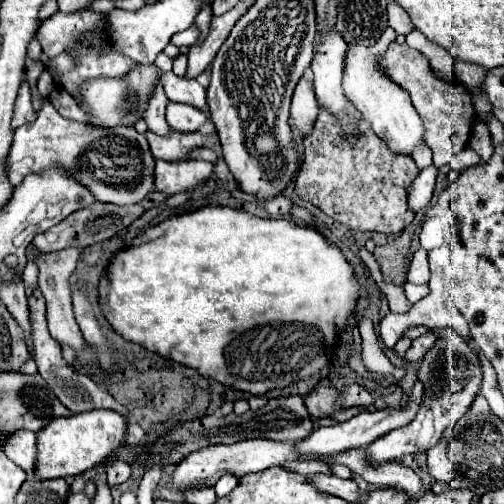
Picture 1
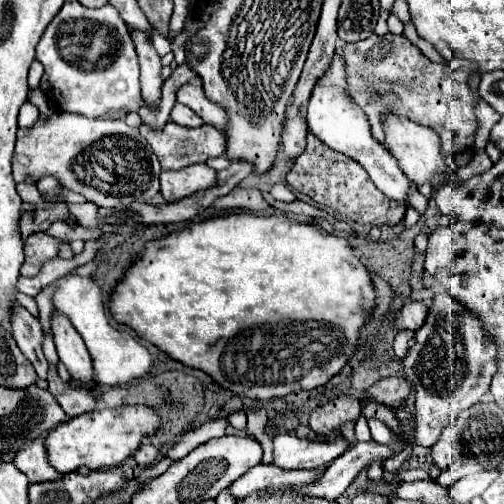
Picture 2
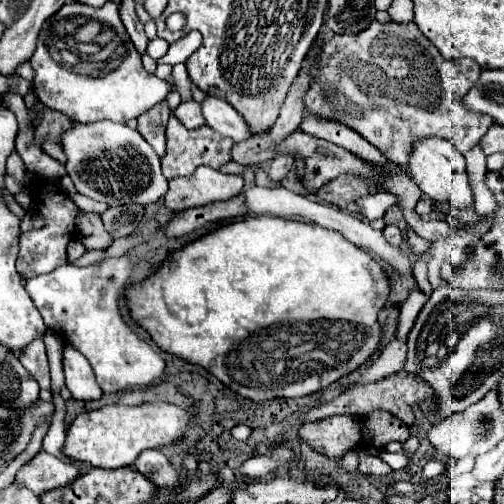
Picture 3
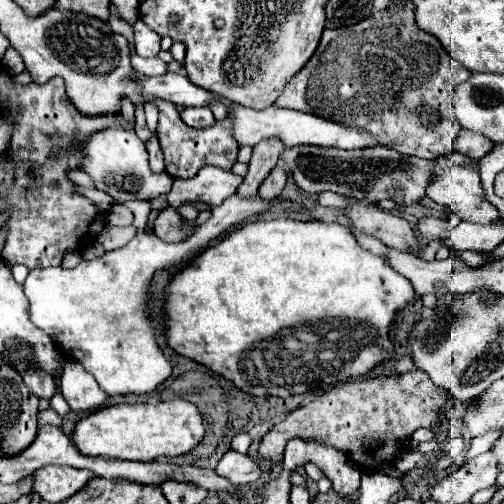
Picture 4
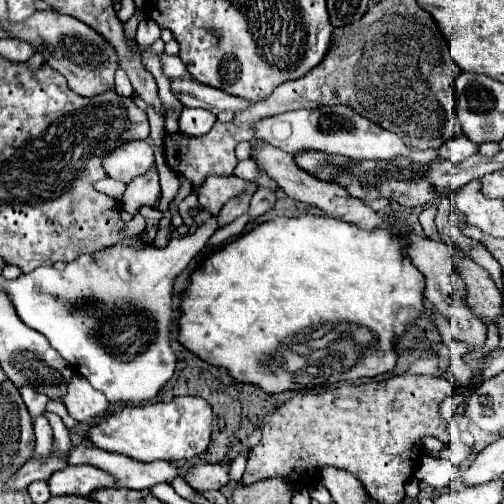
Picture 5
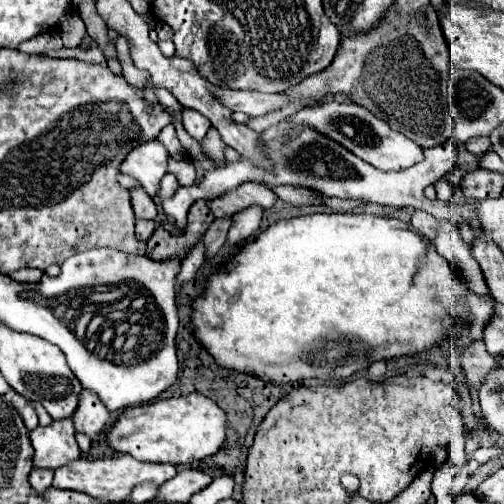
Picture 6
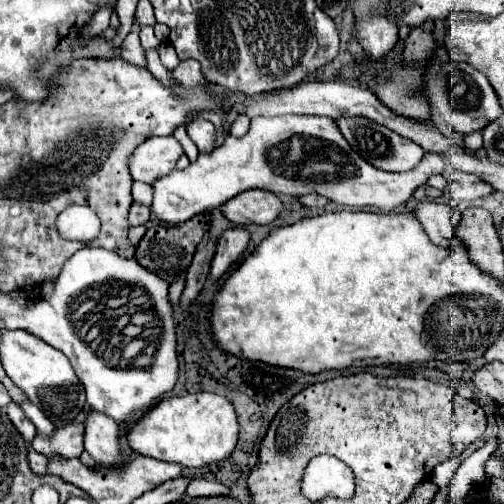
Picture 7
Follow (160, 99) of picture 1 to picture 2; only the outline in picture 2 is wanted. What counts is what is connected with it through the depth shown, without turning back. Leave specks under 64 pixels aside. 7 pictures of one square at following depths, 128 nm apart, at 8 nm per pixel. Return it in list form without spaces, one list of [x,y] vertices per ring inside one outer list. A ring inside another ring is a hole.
[[[134,30],[132,32],[132,40],[136,44],[136,52],[140,58],[140,82],[142,82],[142,98],[144,98],[144,106],[148,108],[156,108],[160,102],[160,94],[162,94],[162,60],[156,52],[156,48],[152,46],[152,42],[148,40],[148,36],[144,32]]]

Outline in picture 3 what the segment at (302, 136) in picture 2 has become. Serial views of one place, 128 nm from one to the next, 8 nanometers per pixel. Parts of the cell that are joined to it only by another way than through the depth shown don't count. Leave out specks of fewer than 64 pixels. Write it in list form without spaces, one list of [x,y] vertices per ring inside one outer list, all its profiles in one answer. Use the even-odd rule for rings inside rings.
[[[276,154],[276,158],[268,164],[268,176],[274,182],[280,182],[294,168],[294,160],[296,158],[292,154]]]

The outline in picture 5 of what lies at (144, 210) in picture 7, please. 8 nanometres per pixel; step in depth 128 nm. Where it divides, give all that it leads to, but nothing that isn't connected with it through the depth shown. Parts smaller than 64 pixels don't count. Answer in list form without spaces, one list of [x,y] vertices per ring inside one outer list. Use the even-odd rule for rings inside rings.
[[[152,166],[146,174],[138,176],[132,184],[126,186],[124,198],[122,198],[122,208],[126,212],[138,214],[142,206],[156,206],[160,198],[160,182],[158,182],[158,170]]]

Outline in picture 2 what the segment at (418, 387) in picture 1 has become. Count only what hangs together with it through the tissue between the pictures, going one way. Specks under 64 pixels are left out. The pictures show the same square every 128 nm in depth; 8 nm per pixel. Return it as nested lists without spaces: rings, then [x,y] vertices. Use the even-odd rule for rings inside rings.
[[[276,434],[274,436],[274,464],[280,468],[312,470],[312,468],[318,468],[336,460],[348,448],[350,448],[350,442],[342,434],[324,442],[296,438],[292,434]]]

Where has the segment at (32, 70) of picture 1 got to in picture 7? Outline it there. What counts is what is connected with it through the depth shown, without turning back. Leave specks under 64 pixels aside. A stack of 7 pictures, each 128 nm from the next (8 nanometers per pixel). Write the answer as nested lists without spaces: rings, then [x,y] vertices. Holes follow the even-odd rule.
[[[174,136],[150,138],[136,148],[136,152],[128,158],[128,168],[134,180],[154,184],[160,176],[170,174],[176,166],[176,160],[184,154],[182,146]]]

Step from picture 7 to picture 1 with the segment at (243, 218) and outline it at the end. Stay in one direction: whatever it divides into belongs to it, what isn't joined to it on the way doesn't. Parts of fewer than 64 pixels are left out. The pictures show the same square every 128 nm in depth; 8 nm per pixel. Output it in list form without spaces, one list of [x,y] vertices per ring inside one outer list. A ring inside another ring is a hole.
[[[156,160],[154,188],[162,194],[174,196],[182,190],[196,186],[198,182],[208,180],[210,174],[212,174],[210,162],[202,162],[202,160],[178,160],[178,162]]]

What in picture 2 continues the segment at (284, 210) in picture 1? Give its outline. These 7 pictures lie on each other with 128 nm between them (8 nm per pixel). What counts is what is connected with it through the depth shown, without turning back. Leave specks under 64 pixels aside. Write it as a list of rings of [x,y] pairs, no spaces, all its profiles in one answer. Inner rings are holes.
[[[234,188],[228,196],[222,196],[214,202],[216,208],[248,208],[252,212],[270,212],[272,204],[268,204],[260,190],[244,190]]]

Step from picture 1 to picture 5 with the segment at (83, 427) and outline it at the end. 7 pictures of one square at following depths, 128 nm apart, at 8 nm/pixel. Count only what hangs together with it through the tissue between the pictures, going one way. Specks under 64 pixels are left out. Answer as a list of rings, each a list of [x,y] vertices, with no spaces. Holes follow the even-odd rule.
[[[180,396],[172,402],[156,402],[156,404],[138,404],[124,406],[122,410],[106,416],[96,426],[88,430],[88,440],[92,446],[126,454],[140,462],[154,460],[184,460],[202,454],[210,444],[212,432],[212,410],[204,398],[198,396]]]

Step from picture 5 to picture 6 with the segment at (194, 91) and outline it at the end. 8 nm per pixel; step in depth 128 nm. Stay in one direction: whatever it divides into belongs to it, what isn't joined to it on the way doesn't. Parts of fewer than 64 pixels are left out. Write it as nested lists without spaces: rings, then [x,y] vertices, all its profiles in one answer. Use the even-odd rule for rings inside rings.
[[[214,88],[214,96],[232,112],[244,112],[248,116],[264,116],[266,112],[282,108],[290,102],[284,94],[262,94],[250,90],[228,90],[228,88]]]

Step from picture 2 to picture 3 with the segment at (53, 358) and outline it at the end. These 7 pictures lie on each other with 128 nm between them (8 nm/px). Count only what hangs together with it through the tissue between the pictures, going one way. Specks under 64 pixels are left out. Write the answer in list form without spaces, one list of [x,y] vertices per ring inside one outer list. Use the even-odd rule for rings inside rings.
[[[53,394],[53,404],[55,406],[55,414],[51,426],[45,435],[42,447],[51,455],[56,456],[63,462],[70,462],[76,467],[80,467],[80,461],[70,461],[62,454],[62,446],[66,437],[66,428],[64,424],[64,417],[66,414],[66,403],[60,394]]]

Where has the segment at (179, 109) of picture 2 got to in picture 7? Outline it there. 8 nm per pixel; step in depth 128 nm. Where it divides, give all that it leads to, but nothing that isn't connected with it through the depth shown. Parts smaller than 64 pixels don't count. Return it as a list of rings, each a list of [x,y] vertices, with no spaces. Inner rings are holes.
[[[190,120],[186,124],[188,128],[188,136],[194,140],[194,144],[198,146],[200,152],[208,152],[208,150],[214,150],[214,124],[208,122],[208,120]]]

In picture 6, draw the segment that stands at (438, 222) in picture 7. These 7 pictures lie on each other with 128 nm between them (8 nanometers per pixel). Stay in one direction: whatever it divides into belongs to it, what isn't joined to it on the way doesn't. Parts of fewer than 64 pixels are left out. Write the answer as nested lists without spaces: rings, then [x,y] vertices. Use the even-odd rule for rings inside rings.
[[[440,222],[438,234],[434,238],[434,246],[436,246],[438,254],[442,254],[452,264],[452,272],[458,278],[466,280],[466,286],[470,292],[474,292],[478,296],[490,296],[484,274],[482,274],[478,262],[474,260],[470,248],[460,238],[458,226],[454,226],[450,222]]]

